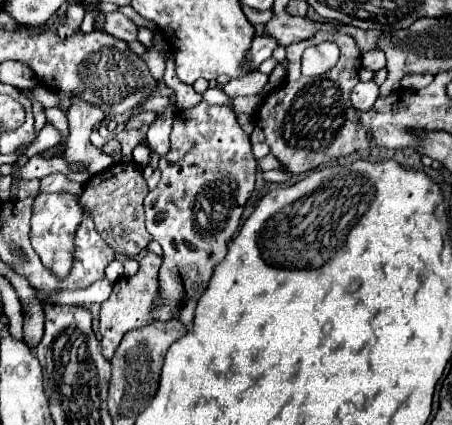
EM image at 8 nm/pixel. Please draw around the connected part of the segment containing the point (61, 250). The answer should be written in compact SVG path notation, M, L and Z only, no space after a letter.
M39 194L33 202L31 216L31 244L37 250L41 262L49 266L57 276L65 276L73 264L73 232L81 222L81 206L73 196L61 194Z

